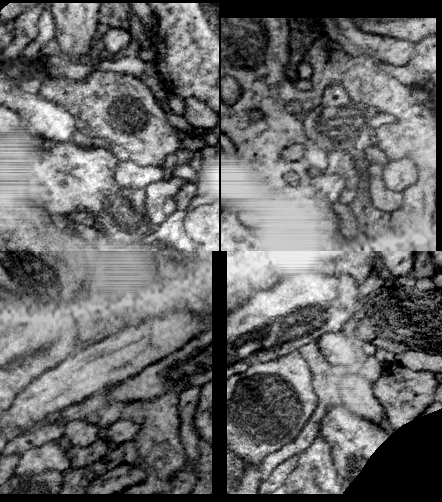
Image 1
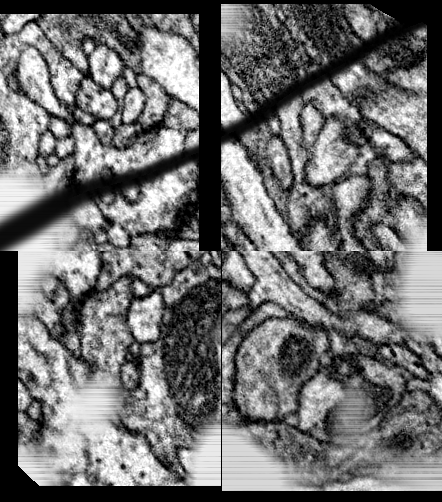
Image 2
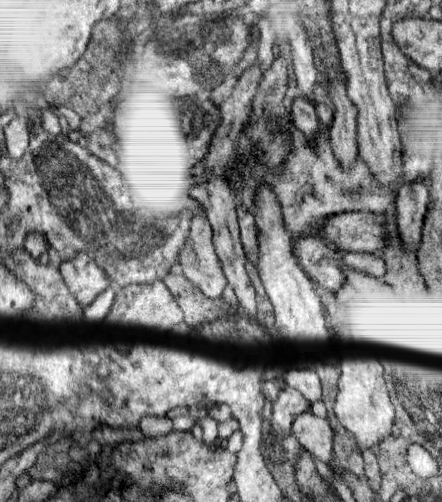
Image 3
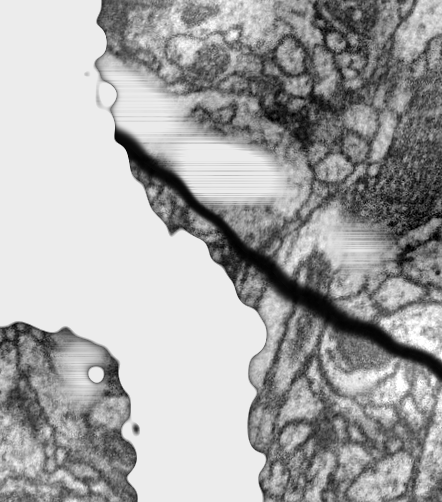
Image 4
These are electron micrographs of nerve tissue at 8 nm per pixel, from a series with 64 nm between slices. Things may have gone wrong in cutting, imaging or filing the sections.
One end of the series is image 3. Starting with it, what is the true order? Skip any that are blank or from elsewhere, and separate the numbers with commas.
3, 2, 4, 1

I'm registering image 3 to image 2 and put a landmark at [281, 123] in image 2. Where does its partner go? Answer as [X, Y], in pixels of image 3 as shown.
[360, 288]

